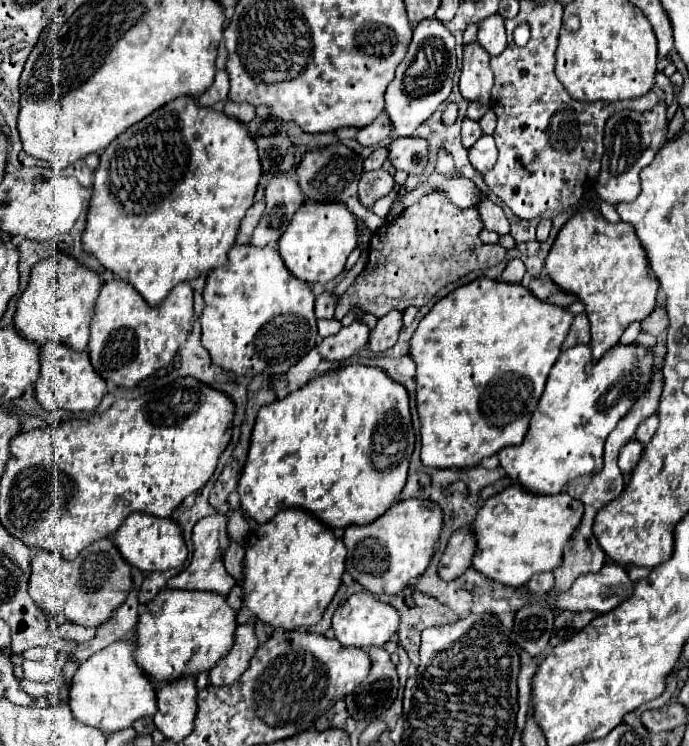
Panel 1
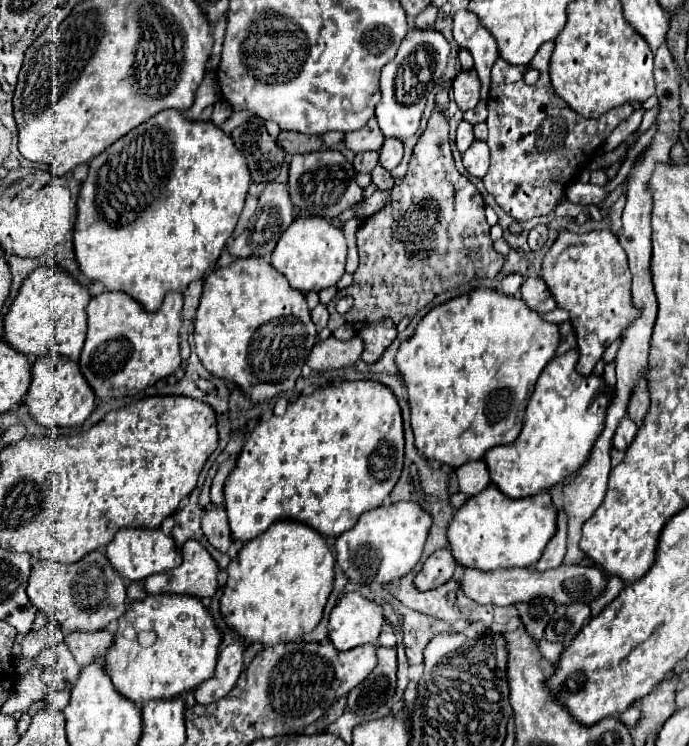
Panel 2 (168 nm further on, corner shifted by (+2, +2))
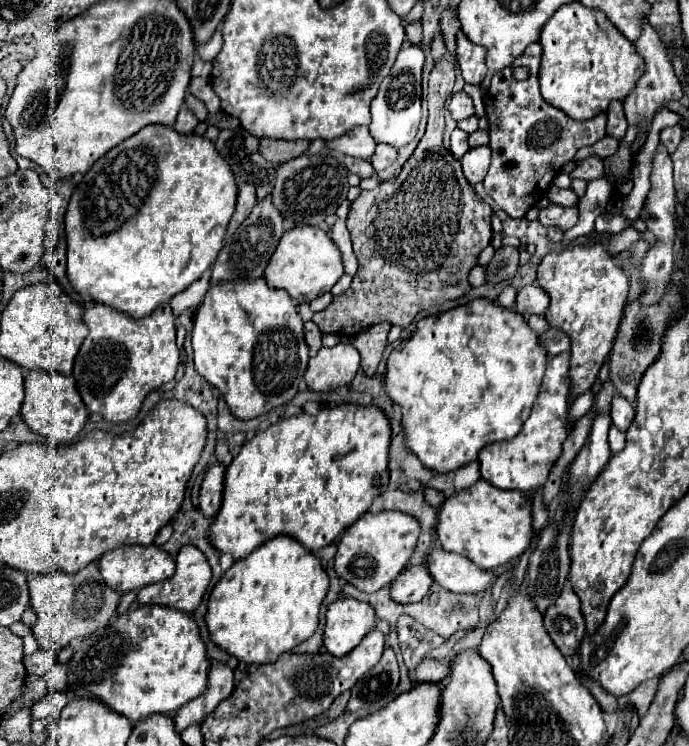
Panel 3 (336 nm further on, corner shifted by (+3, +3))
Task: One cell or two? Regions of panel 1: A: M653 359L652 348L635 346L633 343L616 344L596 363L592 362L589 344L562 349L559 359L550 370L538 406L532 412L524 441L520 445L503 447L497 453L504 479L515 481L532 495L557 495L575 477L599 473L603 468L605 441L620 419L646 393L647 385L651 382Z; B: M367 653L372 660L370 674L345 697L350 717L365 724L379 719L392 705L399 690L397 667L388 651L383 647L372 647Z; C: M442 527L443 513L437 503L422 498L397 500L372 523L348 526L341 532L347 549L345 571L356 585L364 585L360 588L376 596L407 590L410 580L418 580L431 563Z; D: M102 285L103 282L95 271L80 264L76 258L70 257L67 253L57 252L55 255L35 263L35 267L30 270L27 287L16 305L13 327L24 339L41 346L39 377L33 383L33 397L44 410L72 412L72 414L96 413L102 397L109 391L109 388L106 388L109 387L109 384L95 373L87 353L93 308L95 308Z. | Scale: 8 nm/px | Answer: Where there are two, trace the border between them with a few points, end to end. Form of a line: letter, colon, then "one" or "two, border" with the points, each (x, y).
A: one
B: one
C: one
D: two, border (41, 346), (47, 342), (61, 342), (75, 350), (86, 350)

